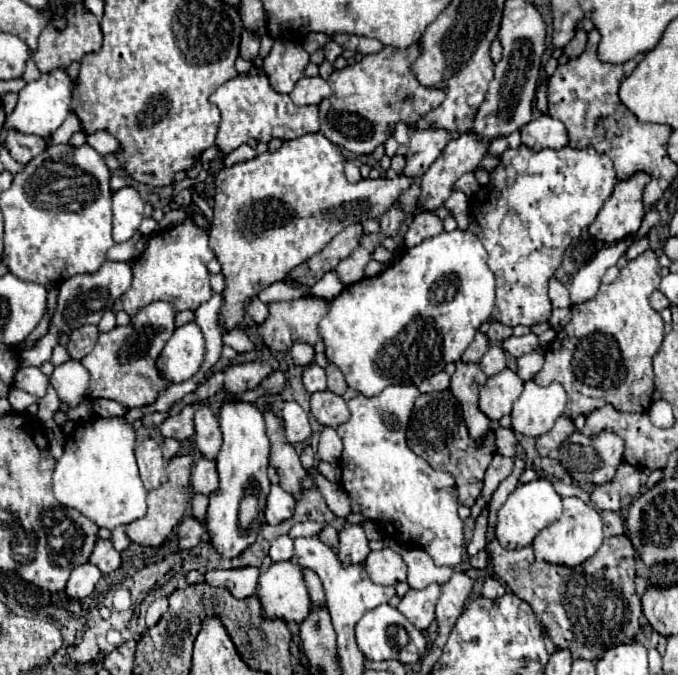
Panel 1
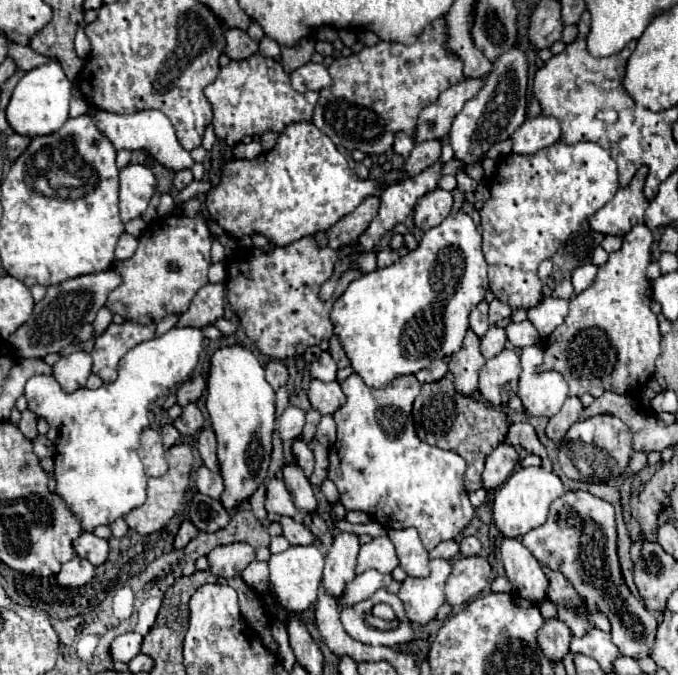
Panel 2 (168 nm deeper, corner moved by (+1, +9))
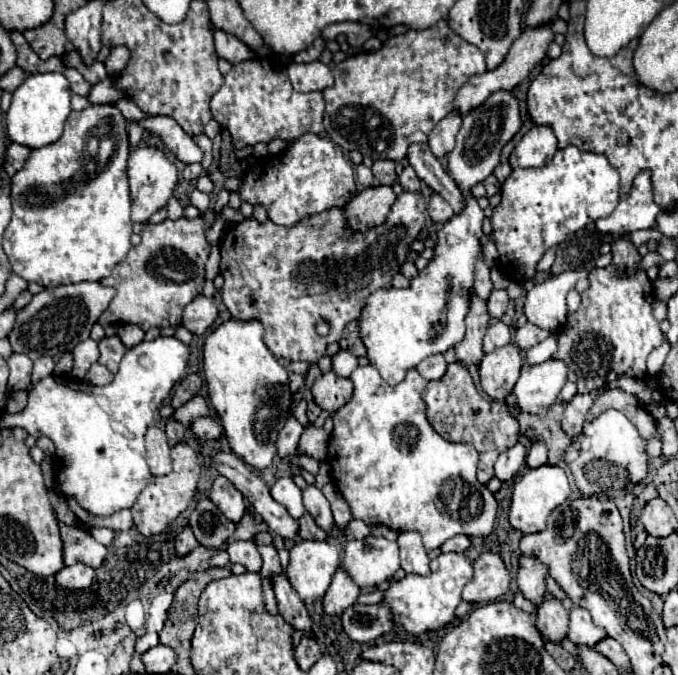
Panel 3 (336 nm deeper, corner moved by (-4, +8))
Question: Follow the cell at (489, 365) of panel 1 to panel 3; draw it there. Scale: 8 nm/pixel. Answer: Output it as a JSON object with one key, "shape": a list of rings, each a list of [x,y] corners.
{"shape":[[[492,321],[486,331],[486,337],[484,337],[484,351],[490,353],[502,345],[508,345],[510,341],[512,341],[510,329],[502,321]]]}

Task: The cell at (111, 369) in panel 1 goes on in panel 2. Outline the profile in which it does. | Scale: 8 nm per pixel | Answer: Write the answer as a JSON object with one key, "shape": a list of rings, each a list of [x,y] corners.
{"shape":[[[125,320],[123,324],[111,324],[97,340],[91,350],[93,372],[103,382],[113,382],[117,378],[117,364],[121,356],[133,346],[155,338],[155,324],[133,324]]]}

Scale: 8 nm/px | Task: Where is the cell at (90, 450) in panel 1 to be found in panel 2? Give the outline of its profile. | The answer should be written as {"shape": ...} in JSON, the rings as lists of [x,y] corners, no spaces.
{"shape":[[[171,328],[163,336],[151,338],[137,344],[119,360],[119,376],[115,382],[103,384],[97,390],[79,388],[75,392],[65,392],[53,376],[31,376],[25,384],[25,398],[29,410],[37,418],[45,418],[51,428],[59,430],[55,442],[55,480],[57,494],[65,500],[69,510],[79,518],[81,528],[91,532],[101,524],[111,524],[119,516],[127,516],[133,508],[139,508],[147,498],[147,476],[143,464],[137,456],[139,436],[149,426],[149,404],[159,396],[167,394],[177,384],[185,382],[199,362],[203,344],[203,334],[199,328]]]}

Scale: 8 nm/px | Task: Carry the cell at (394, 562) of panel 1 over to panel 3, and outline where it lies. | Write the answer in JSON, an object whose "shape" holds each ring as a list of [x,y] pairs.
{"shape":[[[384,537],[352,539],[344,547],[344,569],[360,587],[372,587],[400,569],[398,543]]]}

